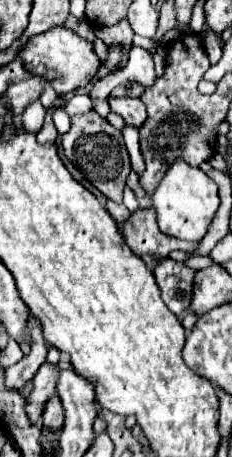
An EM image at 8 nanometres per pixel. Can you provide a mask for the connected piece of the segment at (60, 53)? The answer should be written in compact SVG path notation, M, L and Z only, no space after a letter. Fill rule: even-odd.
M65 26L53 28L53 32L45 32L41 36L33 36L29 44L19 52L19 56L23 58L23 64L31 74L47 76L59 96L85 88L101 68L101 60L93 52L93 44L83 40L79 34L67 30Z

